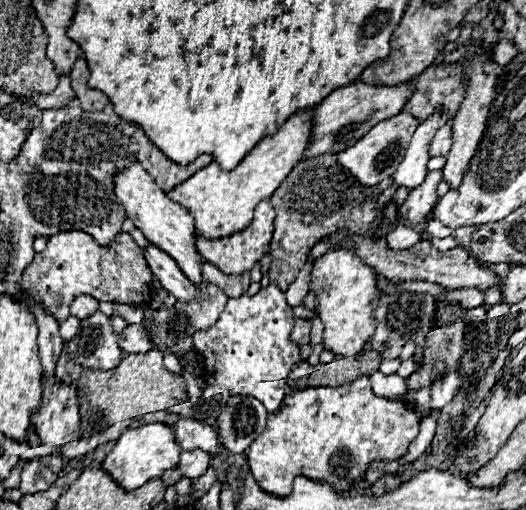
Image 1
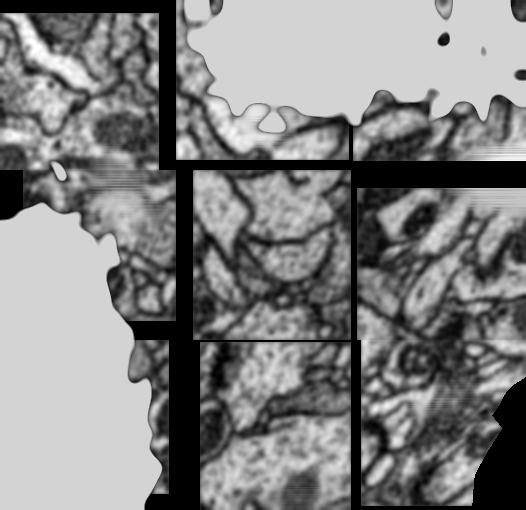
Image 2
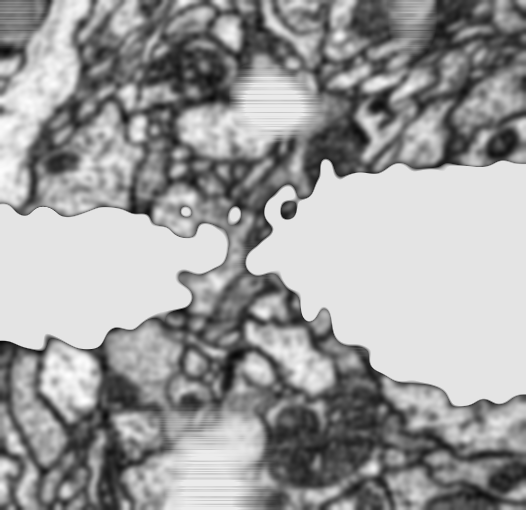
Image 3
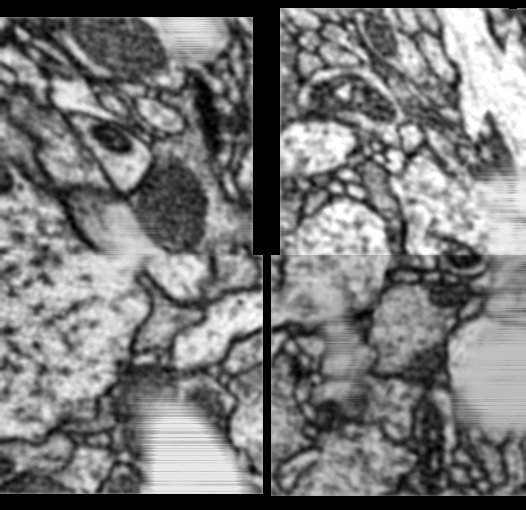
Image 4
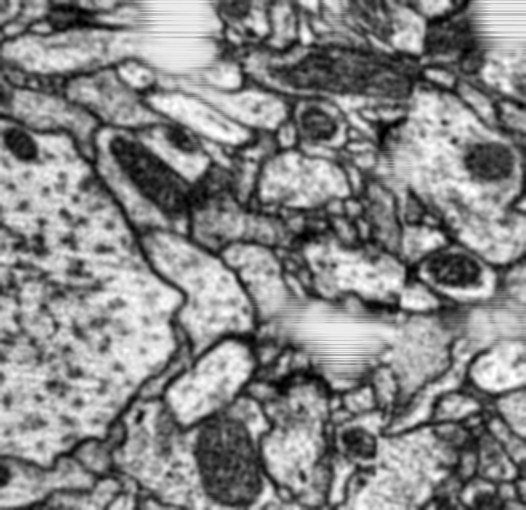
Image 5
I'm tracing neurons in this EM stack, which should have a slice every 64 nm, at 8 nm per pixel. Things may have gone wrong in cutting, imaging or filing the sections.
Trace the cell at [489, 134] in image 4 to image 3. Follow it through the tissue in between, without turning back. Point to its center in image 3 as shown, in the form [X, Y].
[65, 116]

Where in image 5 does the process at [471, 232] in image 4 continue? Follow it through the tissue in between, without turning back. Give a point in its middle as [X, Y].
[469, 175]

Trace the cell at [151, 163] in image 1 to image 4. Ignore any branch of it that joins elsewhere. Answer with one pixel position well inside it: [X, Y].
[169, 318]

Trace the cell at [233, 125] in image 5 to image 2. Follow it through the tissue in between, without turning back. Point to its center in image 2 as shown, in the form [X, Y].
[442, 235]

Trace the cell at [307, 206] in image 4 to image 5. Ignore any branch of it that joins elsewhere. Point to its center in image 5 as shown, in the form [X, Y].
[347, 232]

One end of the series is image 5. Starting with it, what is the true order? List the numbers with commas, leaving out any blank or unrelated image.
5, 2, 1, 3, 4

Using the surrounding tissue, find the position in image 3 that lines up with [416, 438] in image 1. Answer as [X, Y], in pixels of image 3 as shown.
[96, 96]

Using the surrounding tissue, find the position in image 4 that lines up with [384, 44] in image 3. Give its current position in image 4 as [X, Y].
[130, 79]

